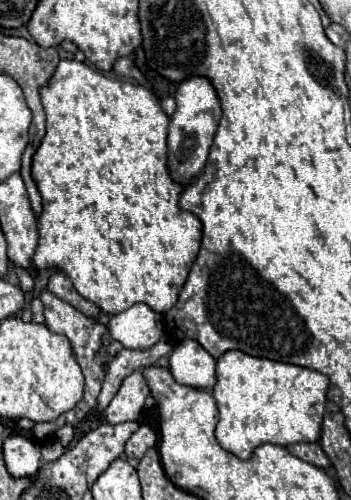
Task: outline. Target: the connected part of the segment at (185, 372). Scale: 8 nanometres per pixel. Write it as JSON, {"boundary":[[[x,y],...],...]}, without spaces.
{"boundary":[[[183,340],[169,356],[169,372],[177,384],[211,392],[215,378],[215,358],[195,340]]]}

